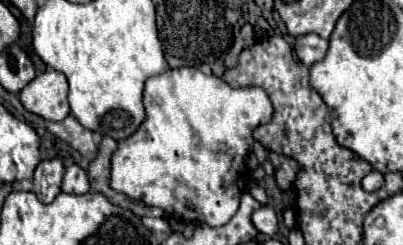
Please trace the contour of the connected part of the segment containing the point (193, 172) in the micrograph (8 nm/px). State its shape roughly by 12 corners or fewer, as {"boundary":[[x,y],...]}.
{"boundary":[[181,66],[147,78],[111,188],[177,222],[229,222],[259,86]]}

